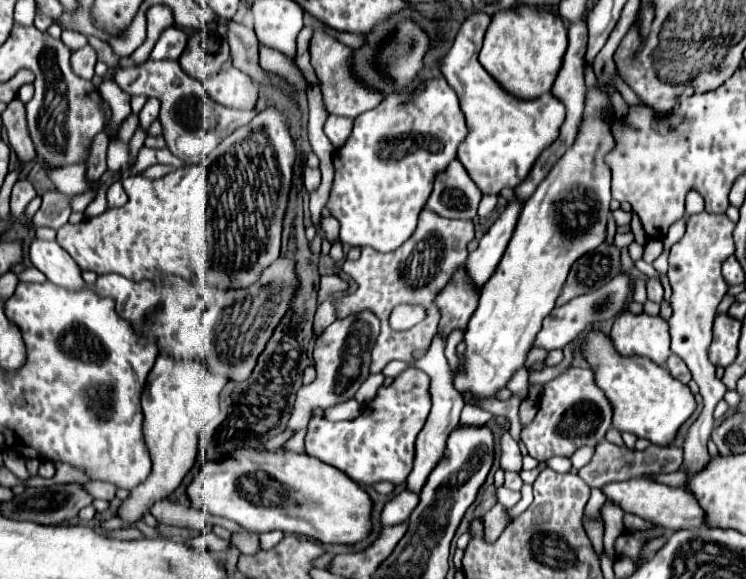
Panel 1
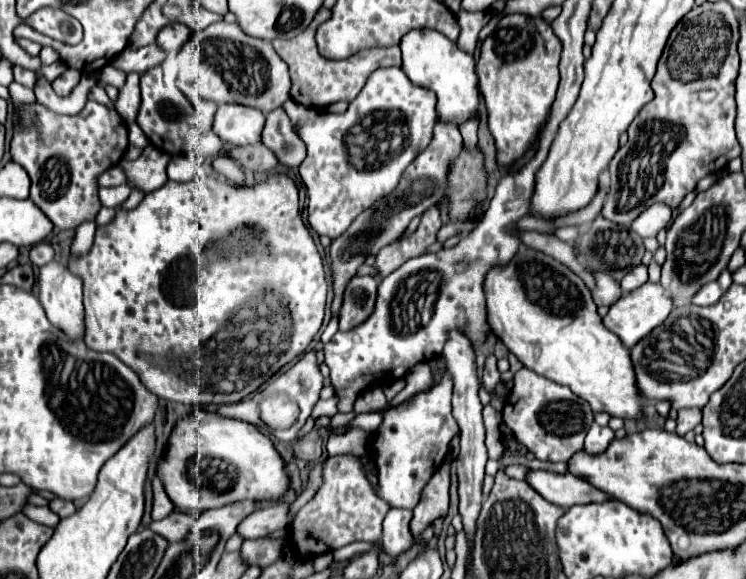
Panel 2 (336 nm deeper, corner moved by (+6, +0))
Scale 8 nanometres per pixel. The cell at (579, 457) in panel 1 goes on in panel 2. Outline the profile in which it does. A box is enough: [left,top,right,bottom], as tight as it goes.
[584,424,614,454]

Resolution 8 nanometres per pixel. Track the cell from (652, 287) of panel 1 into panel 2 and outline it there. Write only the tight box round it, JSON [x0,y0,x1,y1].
[620,264,648,294]

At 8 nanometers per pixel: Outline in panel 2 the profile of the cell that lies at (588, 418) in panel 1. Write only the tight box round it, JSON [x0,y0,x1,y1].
[504,368,594,460]

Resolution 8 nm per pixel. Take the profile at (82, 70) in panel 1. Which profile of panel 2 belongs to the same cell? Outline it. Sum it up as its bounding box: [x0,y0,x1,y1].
[52,68,80,96]

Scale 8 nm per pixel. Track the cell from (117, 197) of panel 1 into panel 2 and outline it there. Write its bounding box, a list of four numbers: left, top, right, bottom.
[100,184,130,208]

